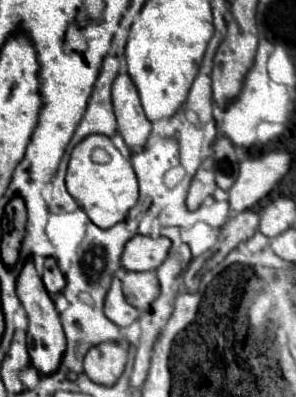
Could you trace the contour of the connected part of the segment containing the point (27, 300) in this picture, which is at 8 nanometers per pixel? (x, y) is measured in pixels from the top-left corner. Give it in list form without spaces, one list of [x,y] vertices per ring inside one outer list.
[[[26,258],[18,280],[16,280],[16,294],[28,314],[28,354],[32,360],[32,366],[40,372],[40,374],[52,374],[56,372],[56,368],[60,366],[62,354],[66,350],[66,338],[60,326],[60,316],[58,310],[54,308],[54,302],[48,294],[48,290],[44,288],[44,282],[40,278],[40,274],[36,272],[34,260]]]

